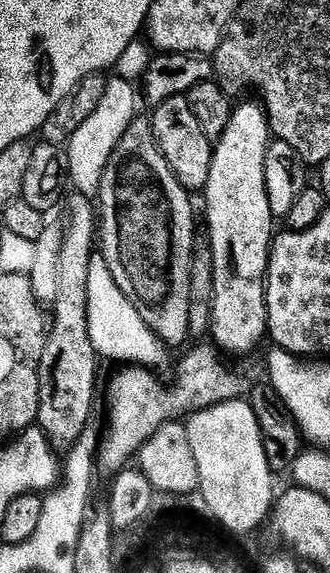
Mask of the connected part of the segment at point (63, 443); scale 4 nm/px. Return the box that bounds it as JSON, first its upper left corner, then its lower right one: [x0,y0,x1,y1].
[31,220,98,454]

